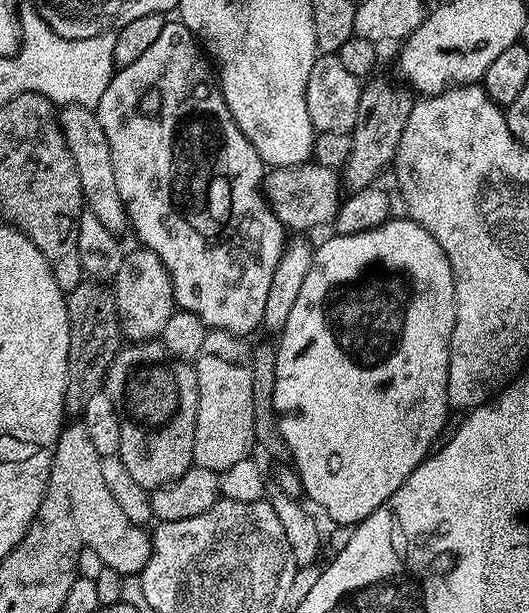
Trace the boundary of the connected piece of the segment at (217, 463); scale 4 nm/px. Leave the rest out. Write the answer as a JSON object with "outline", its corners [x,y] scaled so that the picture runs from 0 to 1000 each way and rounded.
{"outline":[[[395,538],[389,556],[382,556],[378,579],[367,589],[374,615],[374,680],[367,693],[365,757],[410,772],[435,759],[471,747],[484,729],[480,713],[480,615],[476,613],[476,566],[456,548],[431,540]]]}

